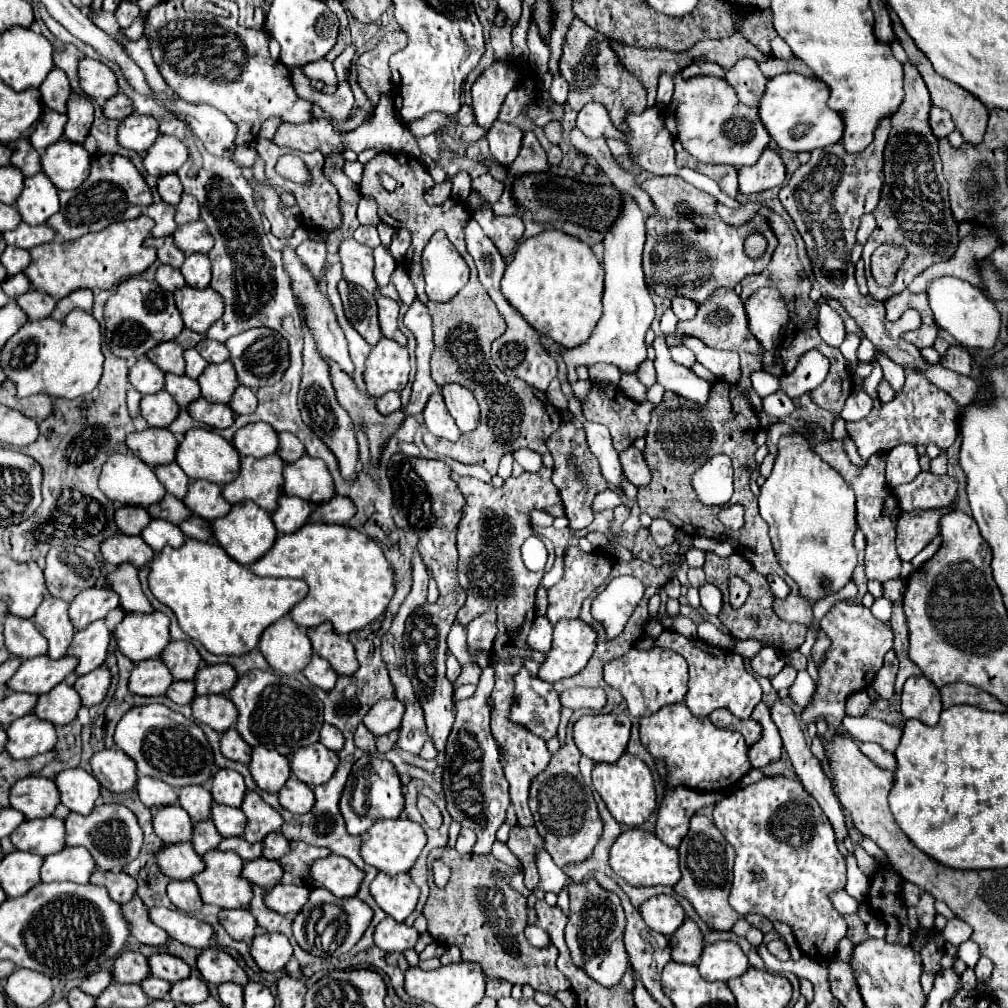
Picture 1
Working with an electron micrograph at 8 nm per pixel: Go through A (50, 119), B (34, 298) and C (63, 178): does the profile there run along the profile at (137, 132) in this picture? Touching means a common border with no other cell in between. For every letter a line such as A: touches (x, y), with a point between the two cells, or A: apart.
A: apart
B: apart
C: apart

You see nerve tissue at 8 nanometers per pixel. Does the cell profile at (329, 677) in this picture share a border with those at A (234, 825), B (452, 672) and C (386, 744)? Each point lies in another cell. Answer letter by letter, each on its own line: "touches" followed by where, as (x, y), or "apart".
A: apart
B: apart
C: apart

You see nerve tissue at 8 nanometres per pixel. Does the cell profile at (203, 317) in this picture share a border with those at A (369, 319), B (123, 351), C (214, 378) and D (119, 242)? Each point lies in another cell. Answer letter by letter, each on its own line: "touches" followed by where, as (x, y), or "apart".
A: apart
B: touches (178, 310)
C: apart
D: apart

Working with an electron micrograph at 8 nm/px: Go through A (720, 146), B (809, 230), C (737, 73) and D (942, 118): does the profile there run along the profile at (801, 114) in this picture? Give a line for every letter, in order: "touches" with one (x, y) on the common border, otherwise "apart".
A: touches (762, 123)
B: touches (825, 146)
C: touches (762, 92)
D: apart

